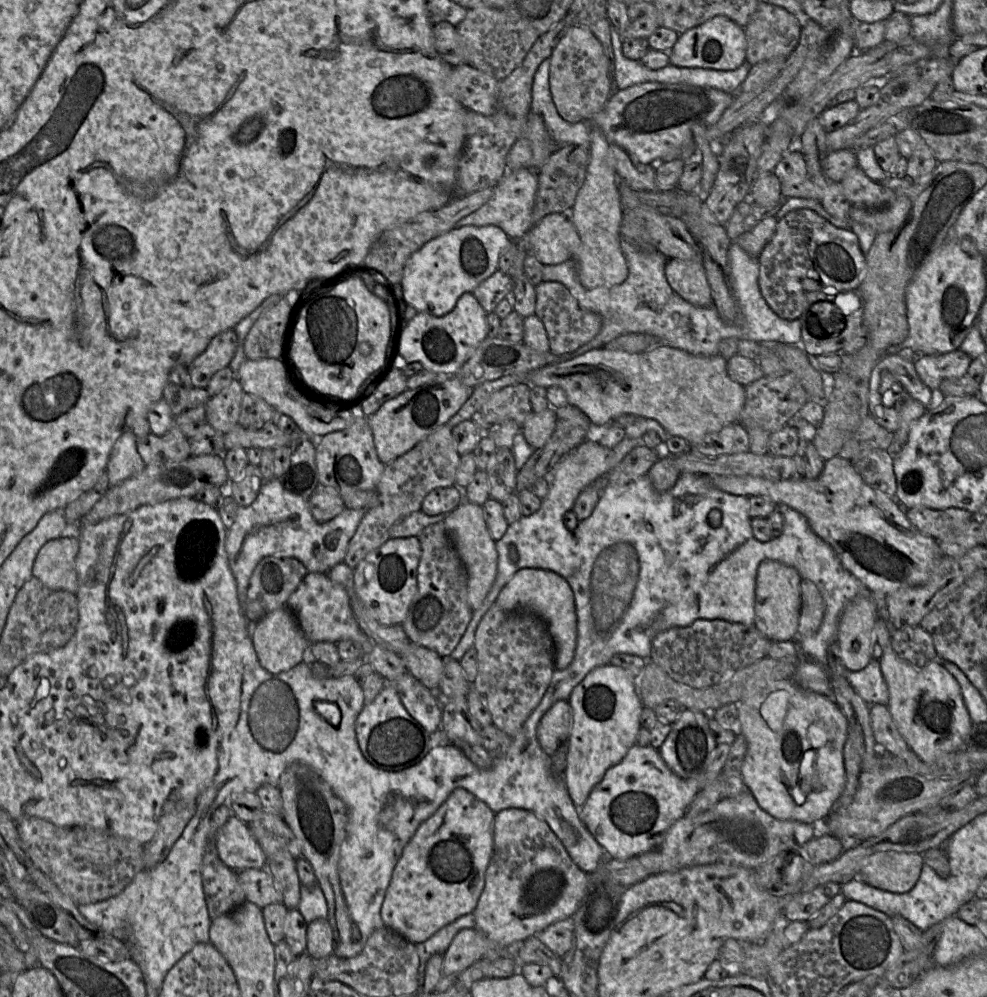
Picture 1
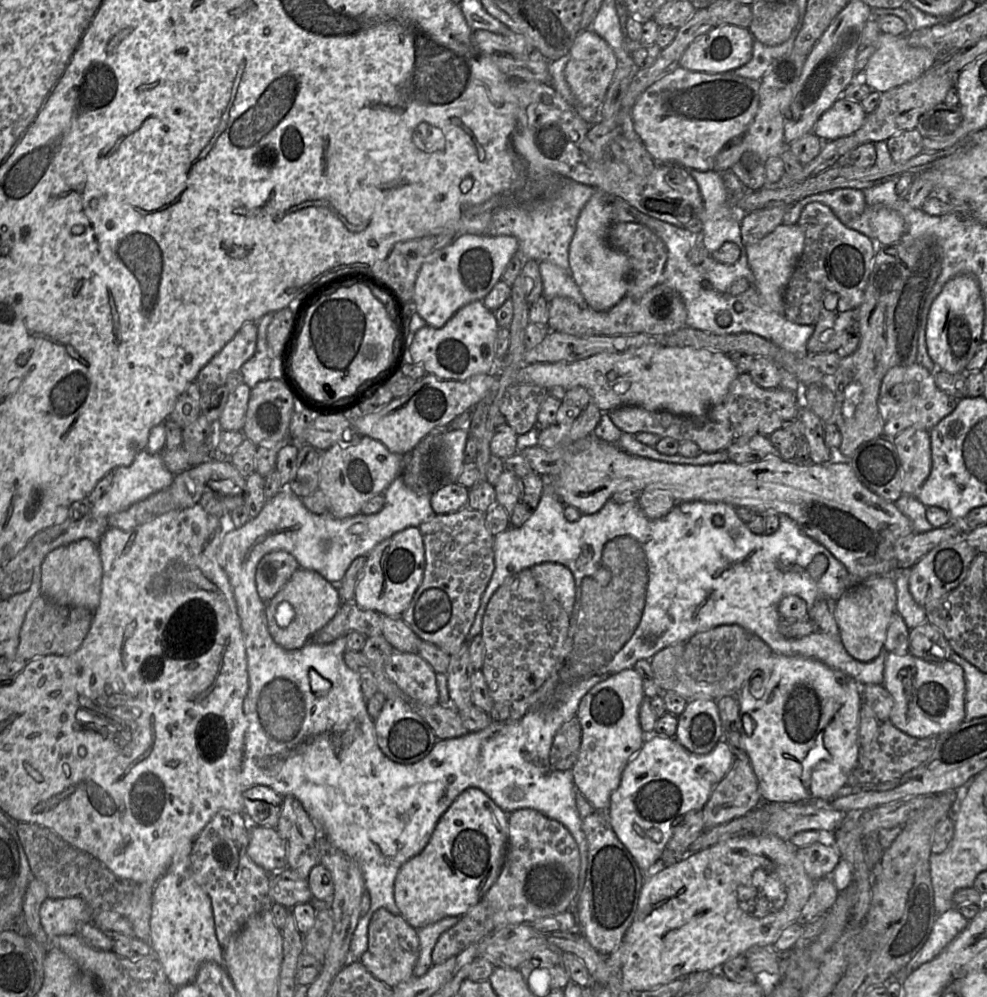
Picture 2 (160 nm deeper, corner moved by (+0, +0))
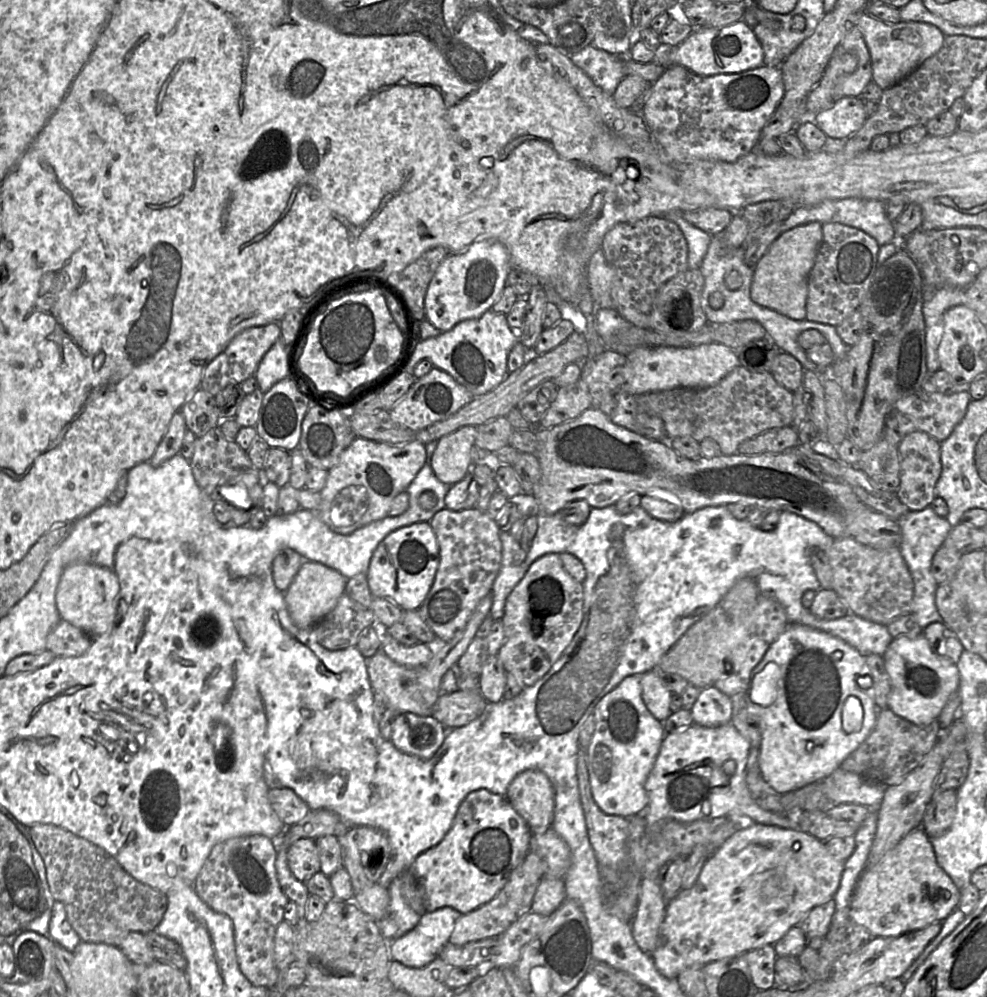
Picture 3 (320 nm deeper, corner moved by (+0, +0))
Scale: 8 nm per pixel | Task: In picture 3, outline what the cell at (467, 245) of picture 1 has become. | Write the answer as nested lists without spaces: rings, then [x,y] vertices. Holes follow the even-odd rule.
[[[494,240],[475,241],[459,253],[449,253],[437,268],[425,295],[425,319],[441,332],[463,320],[480,317],[499,299],[510,270],[506,247]]]

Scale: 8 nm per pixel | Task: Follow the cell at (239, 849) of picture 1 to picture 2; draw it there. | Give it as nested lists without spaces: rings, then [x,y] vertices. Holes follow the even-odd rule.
[[[249,825],[247,855],[268,873],[287,868],[285,843],[271,827]]]

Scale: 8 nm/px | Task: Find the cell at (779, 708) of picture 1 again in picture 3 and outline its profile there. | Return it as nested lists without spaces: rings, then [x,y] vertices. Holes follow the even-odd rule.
[[[789,624],[766,651],[749,680],[749,711],[759,717],[762,778],[777,794],[798,790],[830,776],[875,727],[878,708],[867,693],[872,678],[865,656],[842,639],[802,624]]]

